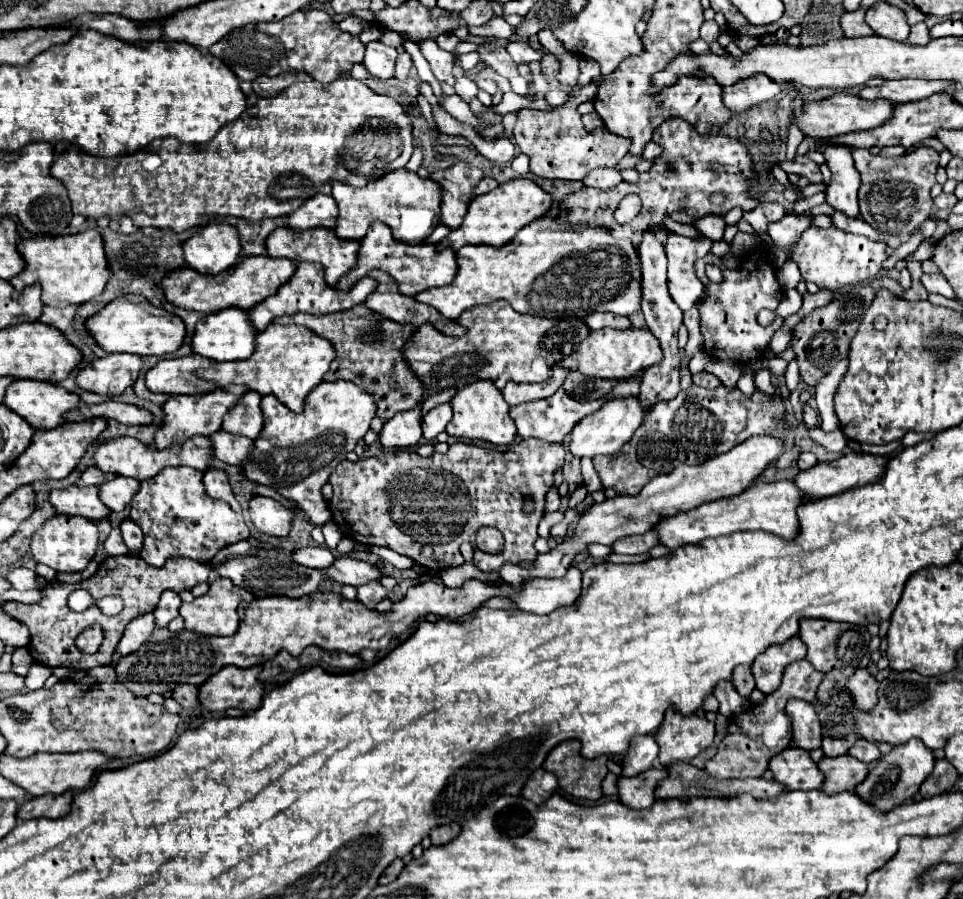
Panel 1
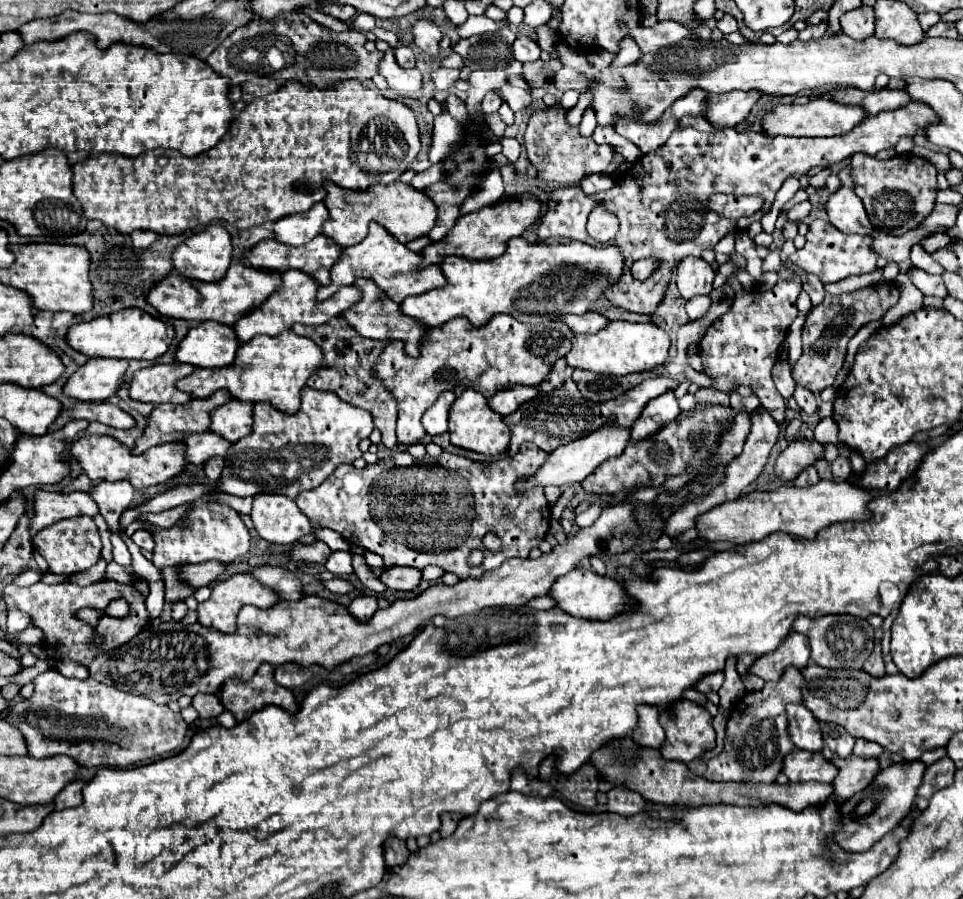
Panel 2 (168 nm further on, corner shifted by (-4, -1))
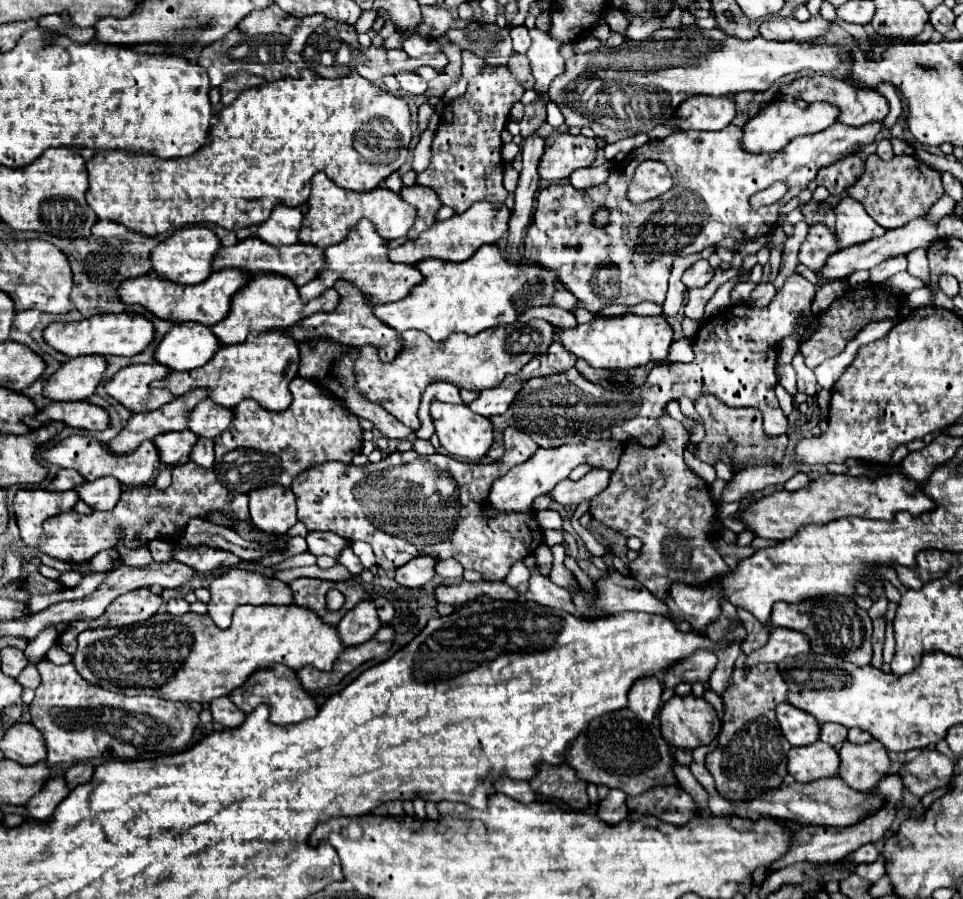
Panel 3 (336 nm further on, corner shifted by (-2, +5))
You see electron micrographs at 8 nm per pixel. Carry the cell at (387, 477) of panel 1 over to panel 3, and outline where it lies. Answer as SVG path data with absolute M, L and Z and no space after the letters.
M514 427L504 431L504 457L500 461L482 465L482 463L464 463L450 455L428 455L418 457L412 463L404 461L402 453L392 453L380 463L356 467L344 465L340 461L324 463L312 467L312 471L304 471L294 483L292 491L298 503L298 521L306 525L308 531L332 531L348 541L366 541L372 545L376 555L376 565L384 571L398 569L414 557L430 555L434 559L458 559L464 569L478 571L486 581L500 581L508 575L510 567L516 561L532 555L536 547L542 543L542 527L536 519L534 511L528 513L496 513L488 517L486 497L494 483L494 479L502 477L514 465L528 461L538 445L536 441Z

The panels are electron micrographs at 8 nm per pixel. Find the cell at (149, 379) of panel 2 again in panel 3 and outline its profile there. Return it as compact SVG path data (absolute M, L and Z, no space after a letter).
M160 363L128 365L106 383L106 391L134 413L152 411L174 399L170 391L150 387L152 381L166 377L168 373L168 367Z

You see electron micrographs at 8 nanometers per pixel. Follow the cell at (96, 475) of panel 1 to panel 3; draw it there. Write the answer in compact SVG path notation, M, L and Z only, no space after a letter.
M60 469L58 475L46 485L48 491L68 491L68 489L76 489L80 483L84 483L86 479L72 469Z

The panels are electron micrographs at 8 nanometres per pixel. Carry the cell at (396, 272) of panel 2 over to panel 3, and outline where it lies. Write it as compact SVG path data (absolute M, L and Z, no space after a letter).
M360 219L358 227L354 231L348 233L348 237L342 243L330 245L328 249L324 249L324 257L326 257L326 269L324 273L320 273L320 281L322 283L334 283L338 279L346 279L350 283L354 283L356 287L360 287L368 297L372 305L380 305L380 303L392 303L398 299L404 299L408 295L408 291L412 291L414 285L422 283L420 271L414 265L396 265L388 259L388 241L380 239L376 227L372 227L372 223L368 219Z

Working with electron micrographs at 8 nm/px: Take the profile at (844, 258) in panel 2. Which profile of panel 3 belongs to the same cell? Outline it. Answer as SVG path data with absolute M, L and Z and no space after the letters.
M816 223L810 227L806 241L800 247L798 259L812 271L820 271L828 257L834 255L840 247L836 247L836 233L824 223Z

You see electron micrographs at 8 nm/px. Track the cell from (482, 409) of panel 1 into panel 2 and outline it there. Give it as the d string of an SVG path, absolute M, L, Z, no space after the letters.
M466 387L464 393L452 403L450 413L448 413L448 433L450 433L452 445L466 449L466 451L484 453L484 455L504 453L510 441L510 429L502 423L502 417L498 417L498 413L494 413L488 407L486 397L482 397L472 387Z

